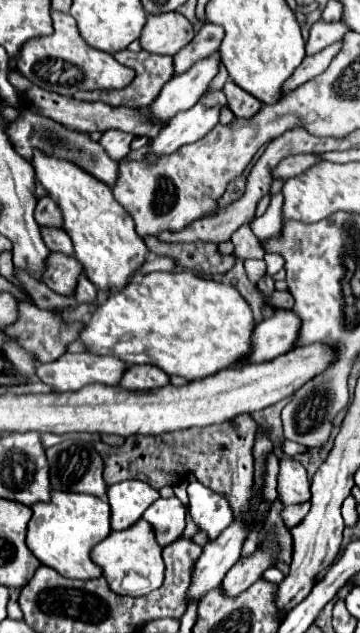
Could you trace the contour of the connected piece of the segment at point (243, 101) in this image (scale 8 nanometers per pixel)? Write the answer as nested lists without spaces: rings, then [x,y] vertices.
[[[231,79],[225,83],[223,91],[225,91],[225,95],[227,95],[229,109],[231,109],[233,115],[239,117],[239,119],[251,119],[251,117],[261,109],[261,103],[259,103],[253,95],[247,95],[247,91],[243,91],[243,89],[237,87],[235,83],[231,83]]]

